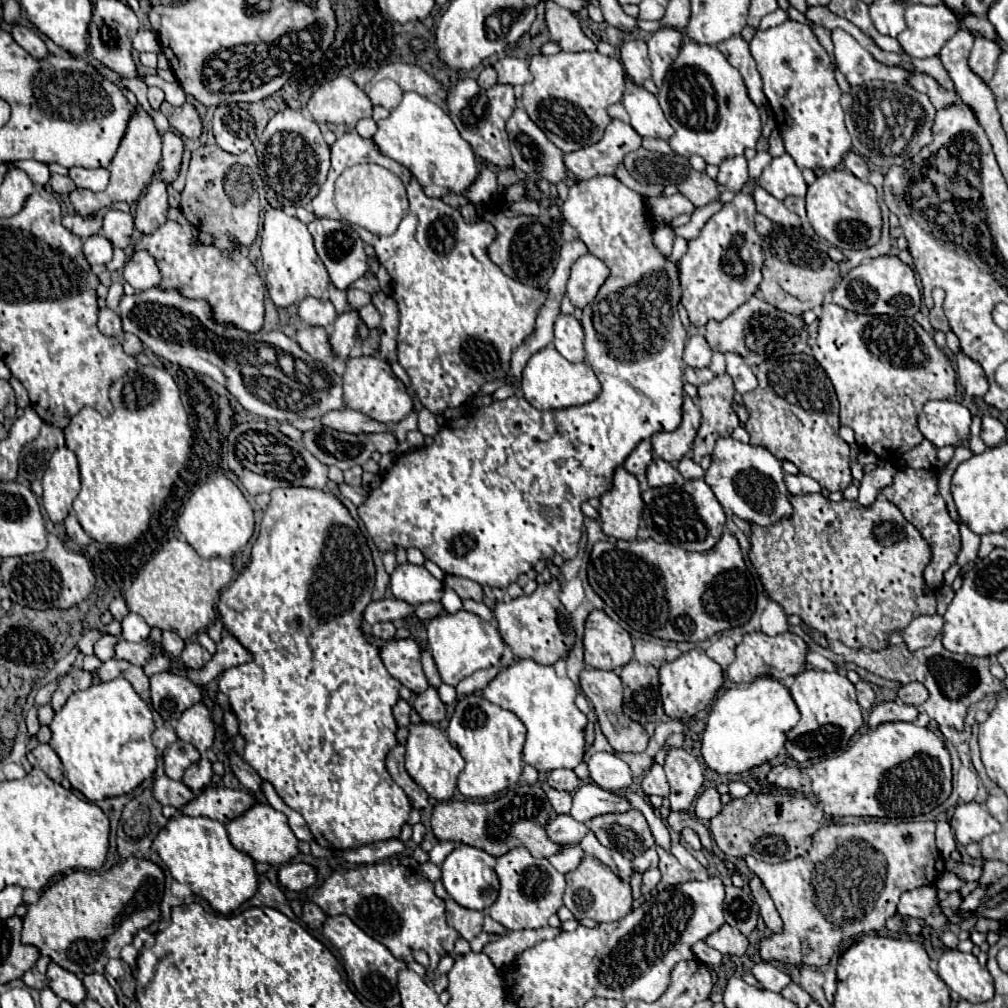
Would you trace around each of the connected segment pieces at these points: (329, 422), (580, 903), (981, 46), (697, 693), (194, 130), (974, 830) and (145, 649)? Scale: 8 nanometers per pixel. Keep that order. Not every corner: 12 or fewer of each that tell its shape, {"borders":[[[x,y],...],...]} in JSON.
{"borders":[[[329,411],[325,427],[345,433],[383,433],[389,425],[353,411]],[[585,857],[567,873],[563,903],[577,919],[619,921],[631,885]],[[975,35],[969,53],[971,71],[989,83],[1001,47]],[[703,649],[659,667],[663,711],[687,721],[713,701],[723,671]],[[191,103],[161,111],[183,137],[201,135],[201,119]],[[971,801],[955,807],[957,843],[979,843],[1001,825]],[[119,639],[115,659],[145,667],[153,659],[149,641],[129,643]]]}

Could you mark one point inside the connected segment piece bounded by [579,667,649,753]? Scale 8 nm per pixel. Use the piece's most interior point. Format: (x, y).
(603, 688)

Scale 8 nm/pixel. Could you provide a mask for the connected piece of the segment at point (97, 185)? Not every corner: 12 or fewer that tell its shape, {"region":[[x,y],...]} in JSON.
{"region":[[71,167],[77,187],[103,191],[107,169]]}

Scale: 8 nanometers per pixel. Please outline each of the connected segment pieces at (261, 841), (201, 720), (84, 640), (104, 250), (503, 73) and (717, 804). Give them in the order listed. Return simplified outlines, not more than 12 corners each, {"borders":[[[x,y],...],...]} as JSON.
{"borders":[[[253,805],[227,825],[235,849],[285,865],[297,853],[287,817]],[[203,703],[183,711],[175,731],[201,753],[215,737]],[[87,631],[77,647],[83,655],[93,655],[93,645],[103,637],[101,631]],[[103,235],[83,243],[89,265],[105,265],[113,257],[113,245]],[[515,55],[493,63],[499,83],[525,85],[533,79],[527,61]],[[705,789],[697,799],[697,817],[713,819],[721,811],[717,789]]]}

